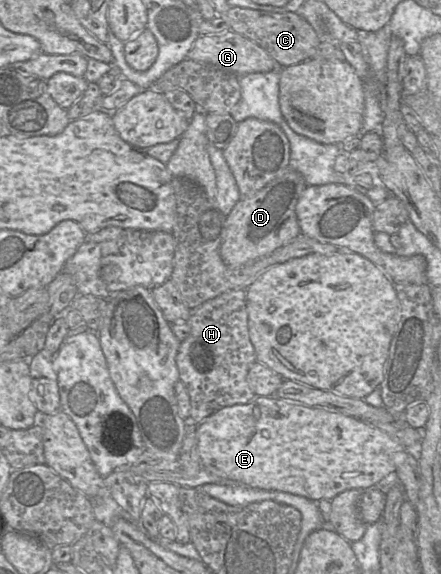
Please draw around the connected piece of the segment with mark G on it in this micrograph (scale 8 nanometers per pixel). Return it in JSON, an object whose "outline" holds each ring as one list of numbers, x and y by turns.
{"outline":[[233,30,200,35,187,53,187,58,165,72,149,89,163,93,184,90,200,111,206,114,230,114,241,97,240,76,269,72,277,66,277,62,263,48]]}

